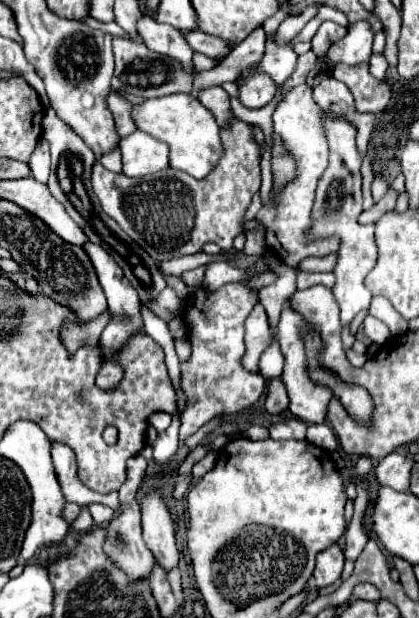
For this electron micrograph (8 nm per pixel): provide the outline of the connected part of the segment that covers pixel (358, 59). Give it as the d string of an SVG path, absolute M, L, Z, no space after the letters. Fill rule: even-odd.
M359 20L349 24L347 36L337 40L329 48L327 58L343 64L361 64L369 60L371 44L373 44L373 30L367 20Z

